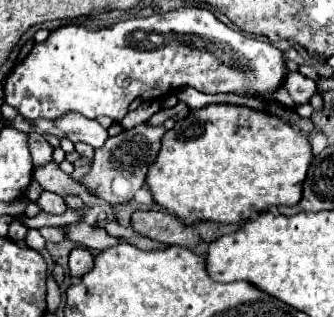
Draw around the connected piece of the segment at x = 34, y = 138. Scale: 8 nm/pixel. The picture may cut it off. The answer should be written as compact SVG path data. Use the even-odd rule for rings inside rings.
M28 133L28 145L30 145L30 151L32 151L32 163L34 167L40 167L48 161L52 161L52 147L50 143L38 135L38 133Z

